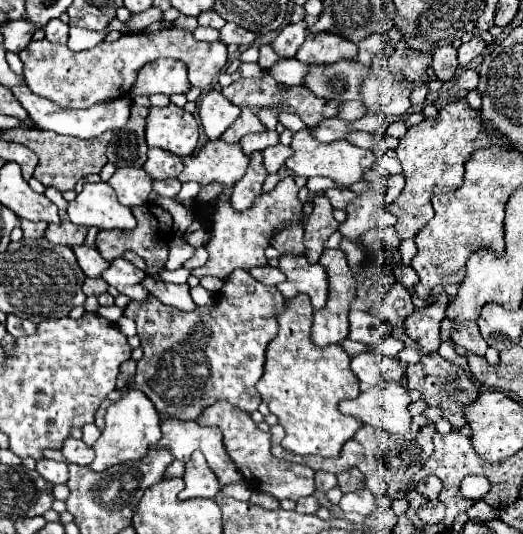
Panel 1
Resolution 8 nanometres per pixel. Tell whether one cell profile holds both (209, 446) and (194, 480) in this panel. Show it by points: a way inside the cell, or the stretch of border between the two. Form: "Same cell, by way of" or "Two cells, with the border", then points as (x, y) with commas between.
Two cells, with the border (185, 463), (191, 459), (194, 452), (203, 453), (209, 467), (215, 472), (222, 486)

